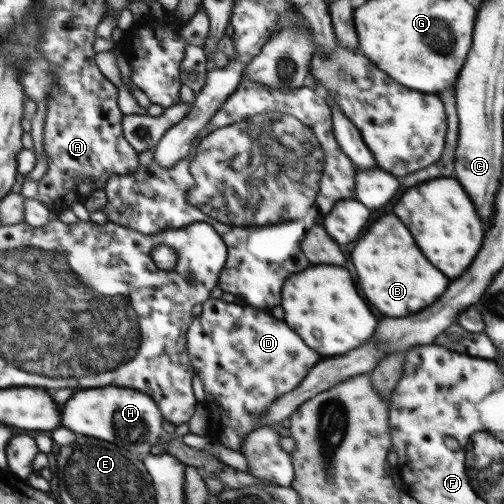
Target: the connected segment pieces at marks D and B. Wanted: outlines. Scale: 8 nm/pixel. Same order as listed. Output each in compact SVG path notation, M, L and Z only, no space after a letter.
M215 297L204 302L203 307L202 314L194 318L189 328L189 358L205 390L204 405L210 413L210 433L227 449L241 453L242 446L245 445L251 432L262 426L261 418L265 415L266 409L269 409L272 401L294 390L294 387L306 378L309 371L322 358L316 356L316 352L310 350L302 342L302 338L292 328L286 326L286 322L272 318L267 310L260 311L247 304L242 306L224 302Z
M394 214L382 216L374 222L358 240L350 256L364 296L376 310L390 318L402 318L428 308L446 292L450 284L450 280L422 256L410 230Z

